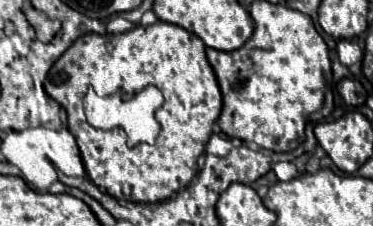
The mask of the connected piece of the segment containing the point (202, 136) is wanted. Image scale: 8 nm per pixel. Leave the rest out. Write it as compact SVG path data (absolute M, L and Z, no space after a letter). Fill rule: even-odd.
M158 21L148 27L138 25L122 35L82 35L52 65L44 89L66 109L68 131L76 137L86 173L96 187L104 187L116 199L136 203L166 201L180 187L188 187L222 109L222 93L204 51L206 45L198 35L188 33L180 25ZM88 79L106 79L106 89L122 89L126 97L132 97L148 85L158 87L166 101L156 111L156 119L162 125L156 143L128 147L122 129L102 131L92 127L82 109Z

